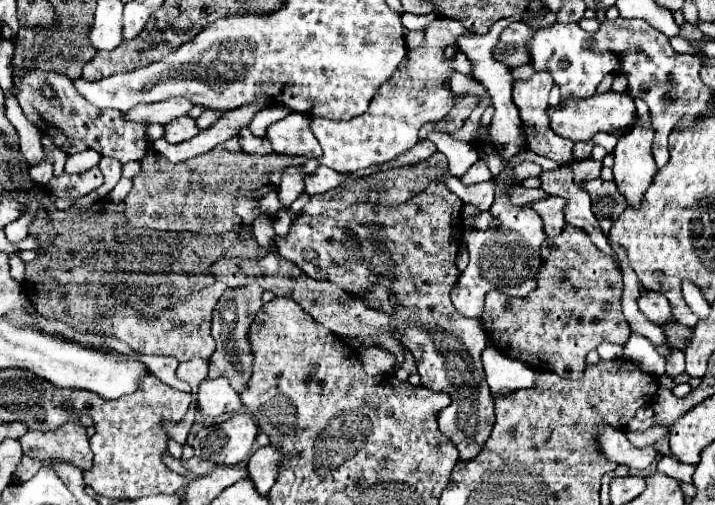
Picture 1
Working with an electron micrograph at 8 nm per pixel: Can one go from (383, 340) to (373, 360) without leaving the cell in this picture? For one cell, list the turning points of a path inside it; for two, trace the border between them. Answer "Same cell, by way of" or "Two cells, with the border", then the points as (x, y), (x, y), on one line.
Two cells, with the border (377, 346), (386, 349), (386, 351), (389, 351), (390, 353), (393, 353), (396, 356), (395, 369)

